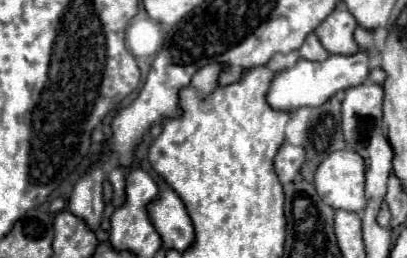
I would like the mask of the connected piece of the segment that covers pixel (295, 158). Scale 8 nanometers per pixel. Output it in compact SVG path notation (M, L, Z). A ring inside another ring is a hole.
M285 142L275 156L275 170L281 184L291 184L299 174L303 162L305 162L305 150L301 146L293 146Z

